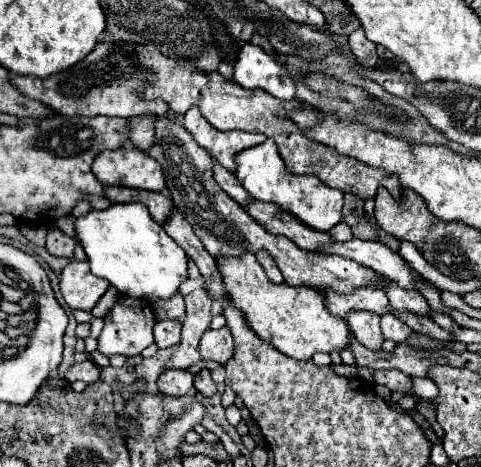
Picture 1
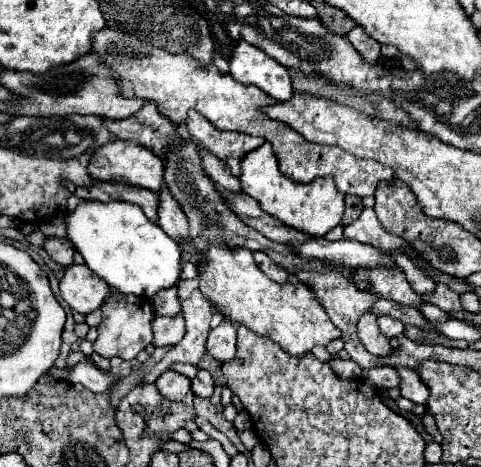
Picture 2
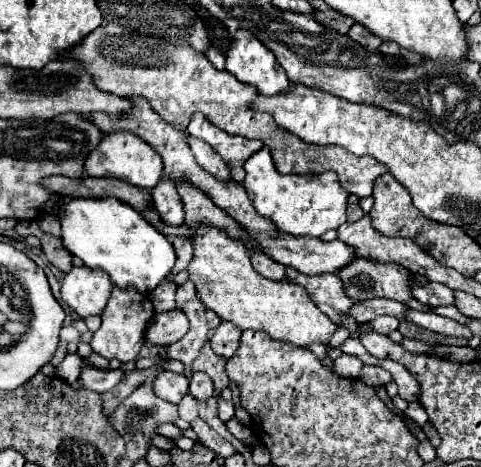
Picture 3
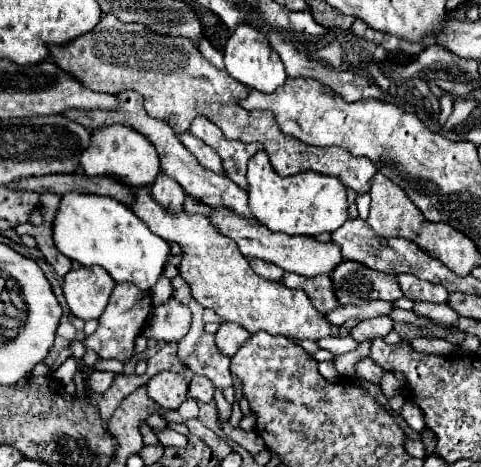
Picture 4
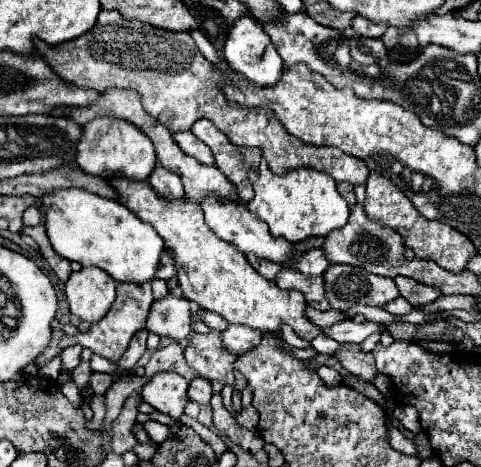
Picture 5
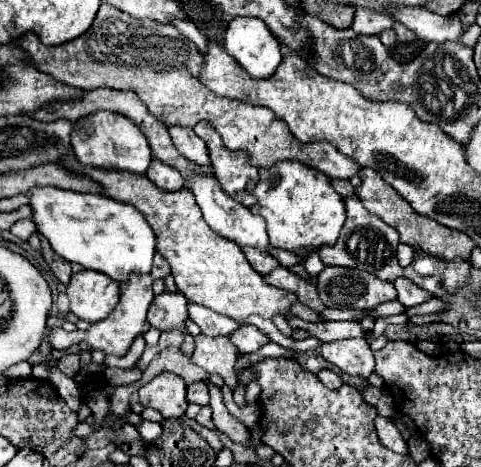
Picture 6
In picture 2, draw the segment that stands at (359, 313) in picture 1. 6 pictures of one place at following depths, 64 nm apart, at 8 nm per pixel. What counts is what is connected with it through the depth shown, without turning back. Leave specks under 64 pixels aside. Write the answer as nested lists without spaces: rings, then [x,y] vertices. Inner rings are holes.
[[[366,312],[364,316],[360,316],[360,320],[356,324],[356,334],[368,352],[372,352],[376,356],[386,356],[392,352],[388,338],[384,338],[384,334],[380,332],[380,328],[376,324],[374,312]]]

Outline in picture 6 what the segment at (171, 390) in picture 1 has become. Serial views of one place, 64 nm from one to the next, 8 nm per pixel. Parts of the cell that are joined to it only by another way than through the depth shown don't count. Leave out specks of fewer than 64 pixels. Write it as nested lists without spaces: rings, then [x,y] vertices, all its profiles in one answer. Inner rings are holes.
[[[172,372],[158,374],[140,388],[140,404],[158,410],[164,418],[180,418],[186,412],[186,382]]]

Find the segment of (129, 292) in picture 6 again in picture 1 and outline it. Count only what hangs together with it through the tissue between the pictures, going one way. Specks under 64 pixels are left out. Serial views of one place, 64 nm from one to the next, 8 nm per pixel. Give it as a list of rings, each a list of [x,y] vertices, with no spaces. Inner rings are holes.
[[[120,296],[104,318],[104,330],[98,336],[98,350],[106,356],[136,356],[154,342],[154,312],[146,300]]]

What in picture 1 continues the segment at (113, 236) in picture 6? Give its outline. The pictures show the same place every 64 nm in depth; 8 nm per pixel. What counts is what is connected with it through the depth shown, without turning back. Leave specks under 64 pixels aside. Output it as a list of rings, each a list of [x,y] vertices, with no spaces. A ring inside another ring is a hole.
[[[112,204],[106,210],[90,210],[86,216],[76,220],[76,238],[82,242],[90,262],[92,274],[106,278],[120,294],[156,302],[168,300],[178,294],[180,284],[188,280],[188,256],[186,252],[166,234],[166,230],[152,220],[144,204]]]

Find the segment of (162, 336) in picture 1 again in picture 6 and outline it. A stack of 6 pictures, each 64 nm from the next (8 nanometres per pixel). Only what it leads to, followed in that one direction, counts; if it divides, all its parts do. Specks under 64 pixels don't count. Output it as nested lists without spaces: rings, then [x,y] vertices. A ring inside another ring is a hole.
[[[164,292],[160,296],[154,296],[148,310],[148,322],[152,328],[158,328],[160,332],[178,330],[184,336],[188,336],[186,320],[188,320],[188,300],[182,294]]]

